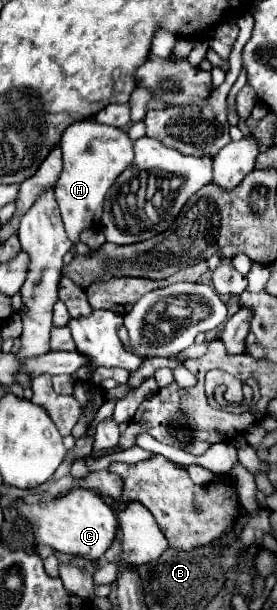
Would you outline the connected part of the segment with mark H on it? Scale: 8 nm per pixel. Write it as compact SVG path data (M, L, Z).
M94 119L72 123L64 131L60 147L62 147L64 171L54 187L54 197L60 207L68 239L72 243L78 243L80 231L96 227L100 223L100 211L104 205L106 191L116 181L120 171L124 171L132 163L134 151L126 129L102 125L96 123Z

